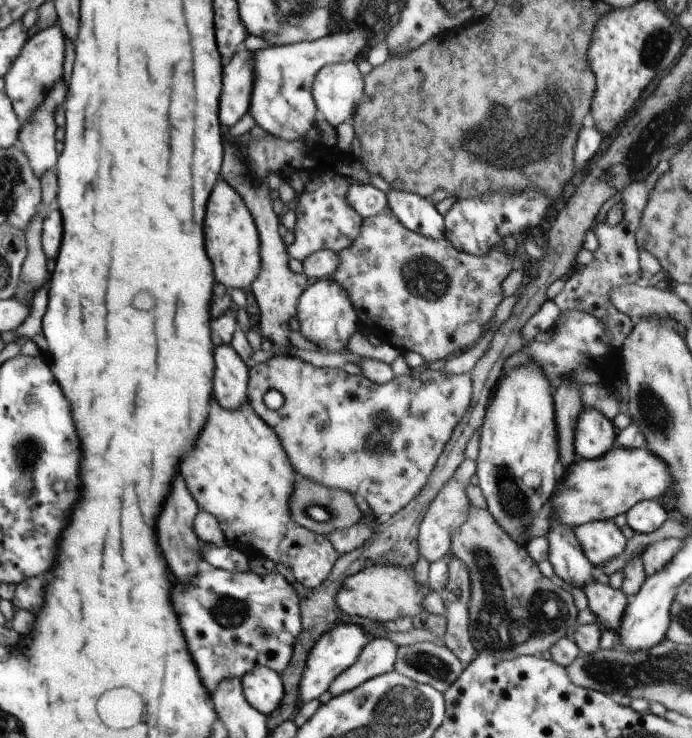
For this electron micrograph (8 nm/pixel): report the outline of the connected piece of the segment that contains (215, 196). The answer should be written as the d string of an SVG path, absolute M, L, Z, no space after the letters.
M218 180L206 208L204 220L204 236L206 236L206 252L214 264L214 278L224 286L246 290L254 283L260 272L260 235L248 206L240 198L240 194L228 182Z

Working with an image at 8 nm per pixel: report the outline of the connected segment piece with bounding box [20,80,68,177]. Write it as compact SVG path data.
M60 80L58 84L44 98L42 106L36 108L32 114L32 122L23 122L23 130L20 131L20 146L27 152L32 169L36 176L42 176L46 170L56 168L56 110L64 102L68 94L68 86Z

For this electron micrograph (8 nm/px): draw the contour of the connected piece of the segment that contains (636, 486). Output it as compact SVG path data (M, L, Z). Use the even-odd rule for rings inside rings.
M614 446L596 460L578 458L560 474L550 498L550 520L566 526L598 520L613 520L643 500L657 500L674 487L674 478L664 460L644 448Z

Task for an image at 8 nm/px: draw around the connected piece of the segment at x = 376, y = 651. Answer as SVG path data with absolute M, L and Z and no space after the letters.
M371 638L358 660L341 672L329 686L332 697L344 694L363 682L395 670L398 645L386 638Z

